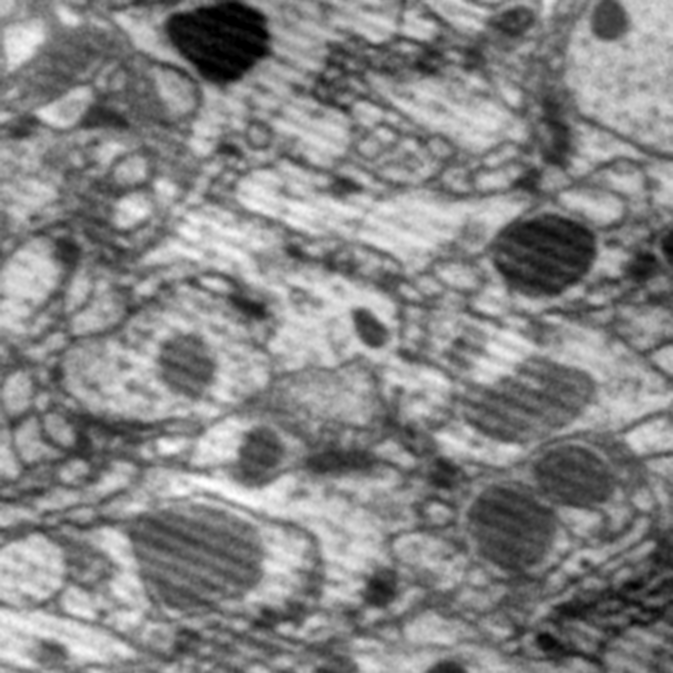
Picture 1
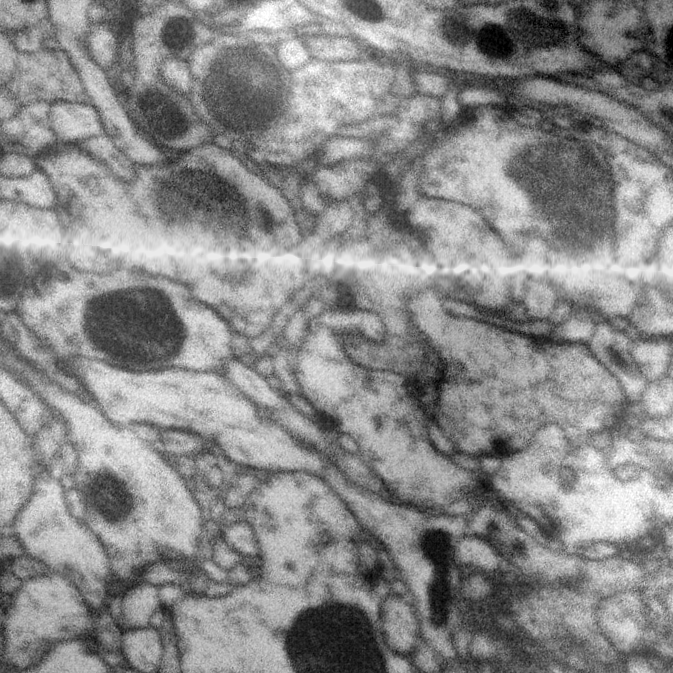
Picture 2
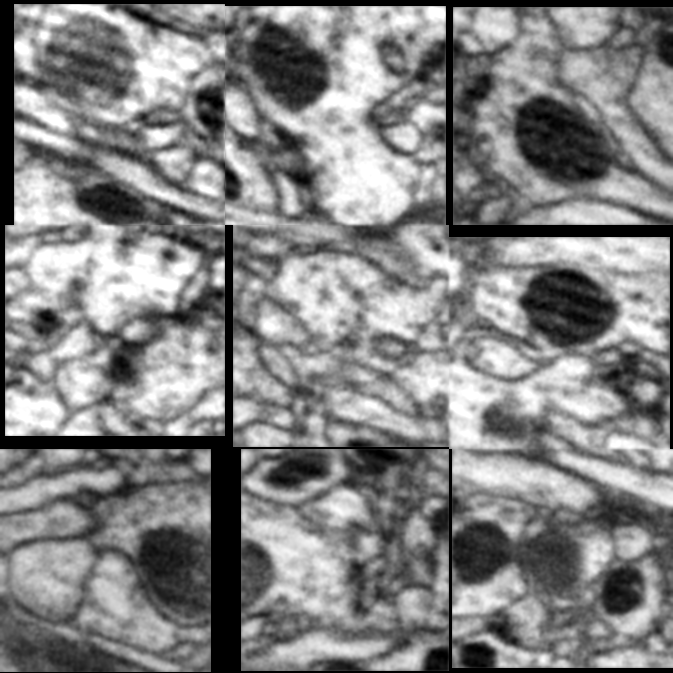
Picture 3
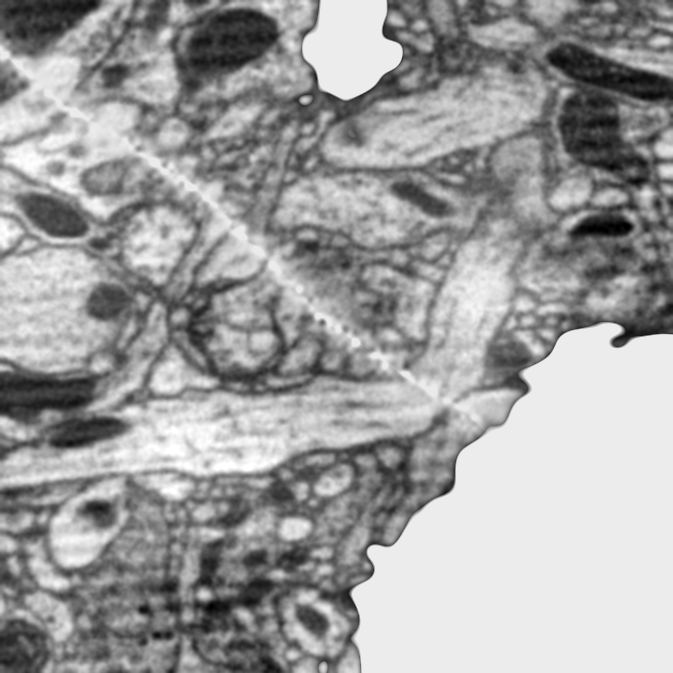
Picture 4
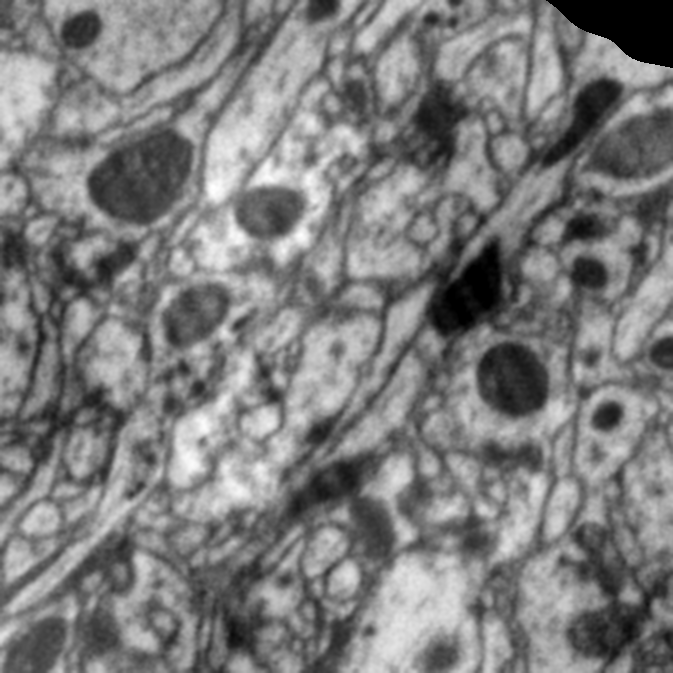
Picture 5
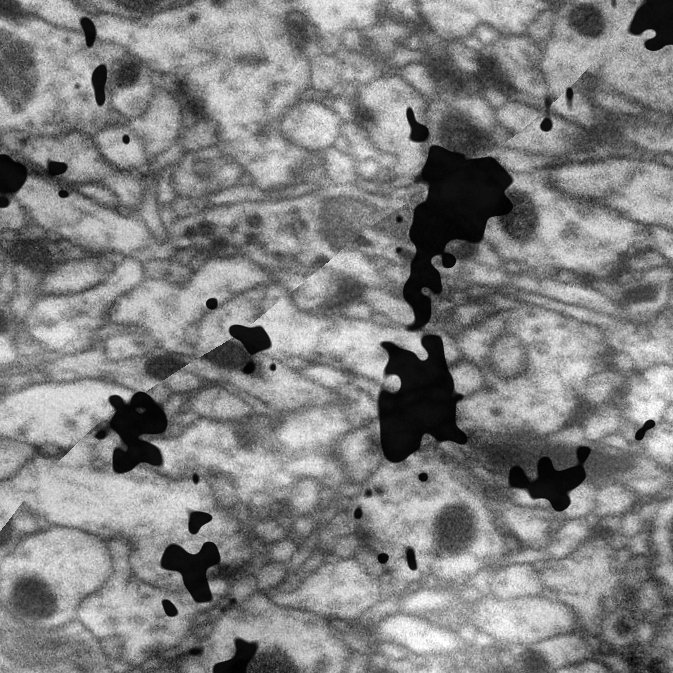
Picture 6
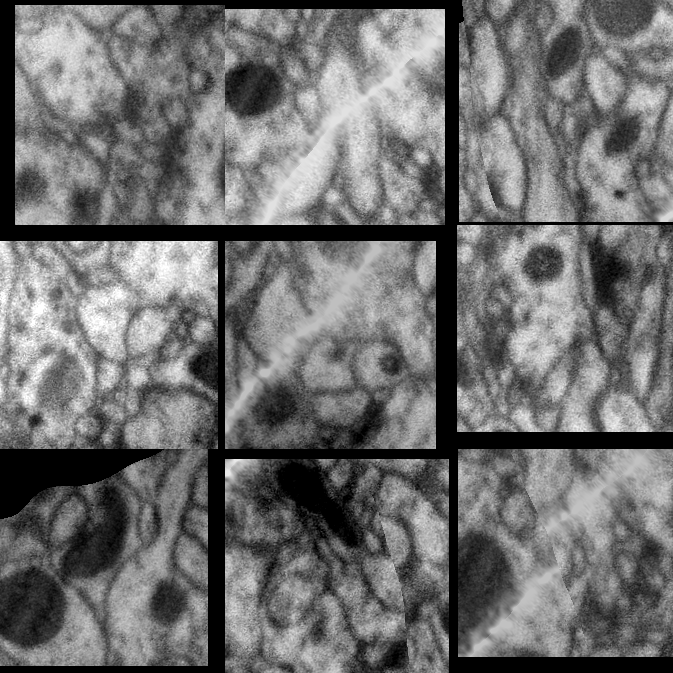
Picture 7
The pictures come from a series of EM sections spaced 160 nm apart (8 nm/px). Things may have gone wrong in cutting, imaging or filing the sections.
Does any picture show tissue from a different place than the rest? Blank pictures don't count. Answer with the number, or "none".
4

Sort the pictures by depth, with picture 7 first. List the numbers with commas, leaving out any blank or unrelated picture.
7, 6, 5, 3, 2, 1

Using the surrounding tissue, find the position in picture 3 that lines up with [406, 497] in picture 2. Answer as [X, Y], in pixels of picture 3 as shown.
[282, 225]

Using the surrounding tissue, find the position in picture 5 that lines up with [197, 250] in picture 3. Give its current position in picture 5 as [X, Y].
[137, 553]

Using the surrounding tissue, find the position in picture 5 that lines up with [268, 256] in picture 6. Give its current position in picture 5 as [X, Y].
[180, 415]

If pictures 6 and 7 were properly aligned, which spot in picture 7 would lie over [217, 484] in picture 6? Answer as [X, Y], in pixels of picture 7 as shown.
[213, 107]

